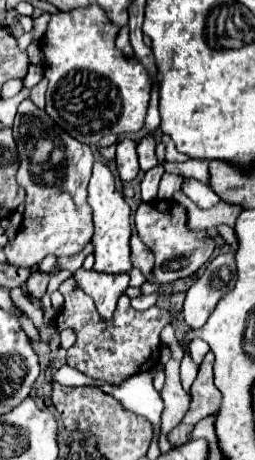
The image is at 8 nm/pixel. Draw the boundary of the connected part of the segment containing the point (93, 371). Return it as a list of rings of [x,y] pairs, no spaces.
[[[65,279],[59,287],[59,291],[65,297],[65,307],[59,311],[55,323],[59,329],[75,329],[77,331],[77,341],[71,349],[67,349],[67,365],[79,369],[83,375],[97,379],[97,381],[107,381],[107,383],[121,383],[129,375],[149,371],[159,363],[159,335],[161,331],[173,323],[173,317],[181,313],[183,307],[183,295],[185,291],[177,291],[169,297],[171,307],[161,309],[161,307],[151,307],[147,311],[137,311],[129,305],[129,297],[121,295],[113,321],[105,321],[99,311],[95,309],[93,299],[85,295],[73,279]]]

